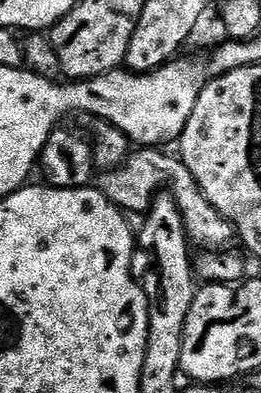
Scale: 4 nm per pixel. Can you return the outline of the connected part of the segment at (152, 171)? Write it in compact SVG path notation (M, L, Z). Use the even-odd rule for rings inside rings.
M142 146L131 151L129 158L119 168L112 168L97 177L98 191L102 192L104 198L111 200L116 207L121 208L123 213L144 214L149 210L154 197L159 192L168 190L180 206L186 236L195 249L202 248L198 250L206 252L220 252L229 249L233 245L230 243L235 243L236 240L234 225L229 224L223 218L220 210L216 210L216 206L208 202L208 198L204 198L204 190L200 190L196 178L192 178L188 166L184 166L182 159L177 155L169 156L166 152L169 151L158 146Z

